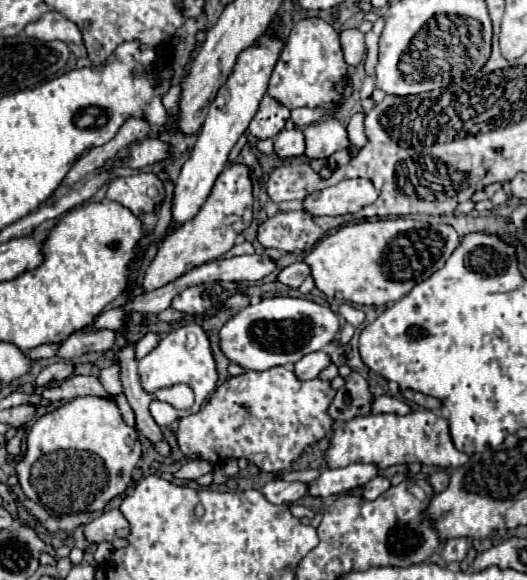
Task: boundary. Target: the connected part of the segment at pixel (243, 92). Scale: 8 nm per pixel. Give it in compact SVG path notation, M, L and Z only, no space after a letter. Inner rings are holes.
M264 34L260 38L260 46L250 46L246 52L242 52L242 56L238 56L238 64L236 64L232 76L228 78L228 82L218 90L216 100L210 104L210 112L198 134L198 142L192 148L192 154L188 158L188 162L182 166L182 172L176 180L174 200L172 200L172 216L176 220L176 226L190 220L202 208L202 204L208 200L218 174L228 164L228 156L230 156L234 144L246 132L250 120L254 118L254 114L258 110L262 96L266 94L268 80L270 80L272 68L278 60L282 46L284 44L280 40Z

